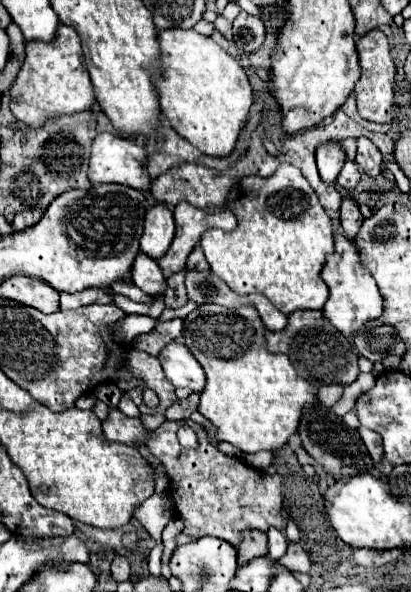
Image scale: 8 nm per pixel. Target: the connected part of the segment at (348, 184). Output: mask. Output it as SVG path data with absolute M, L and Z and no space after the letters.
M347 160L345 166L341 168L341 172L339 172L335 184L341 186L341 188L345 188L345 190L353 190L353 188L357 186L359 178L361 178L361 172L359 172L357 162L349 162L349 160Z

